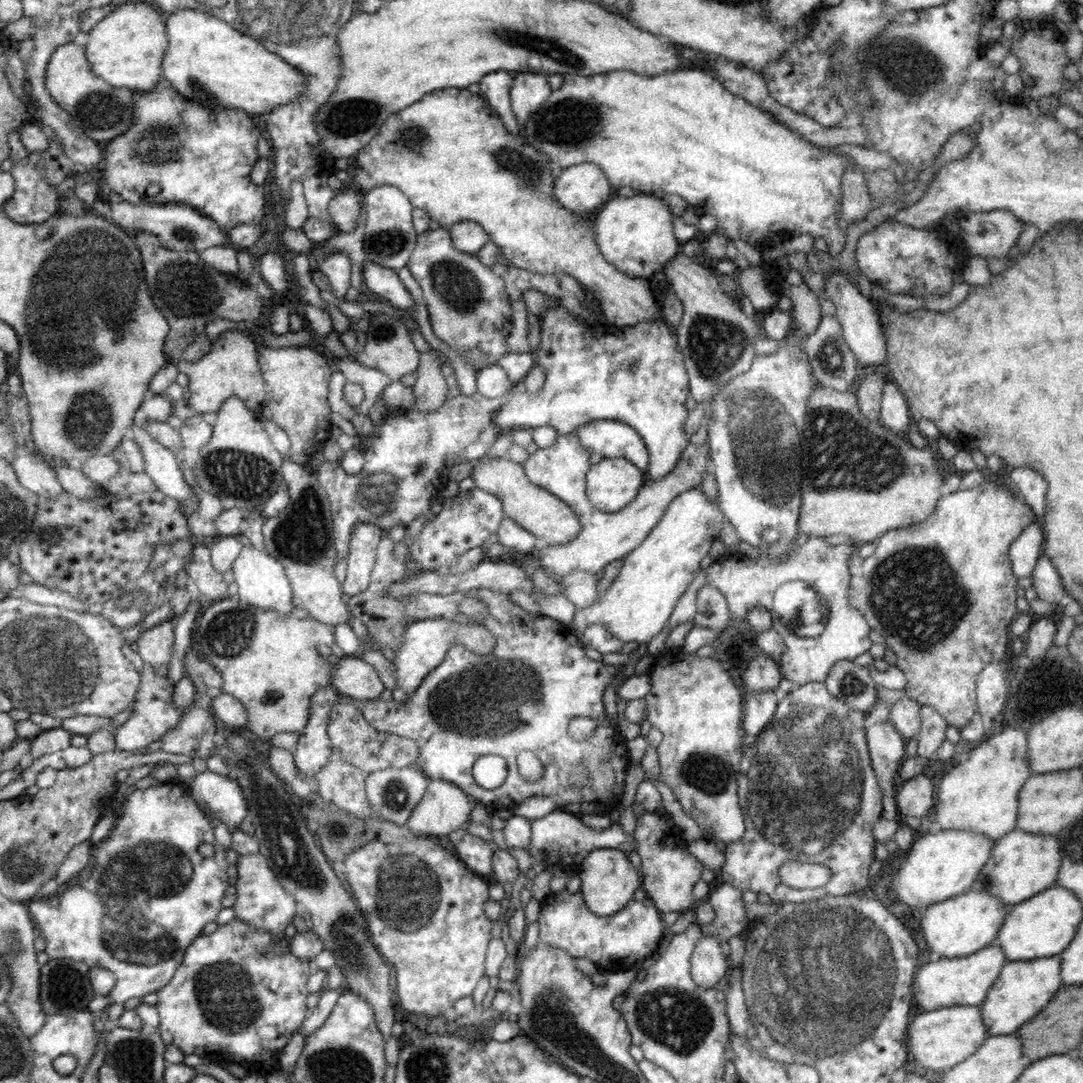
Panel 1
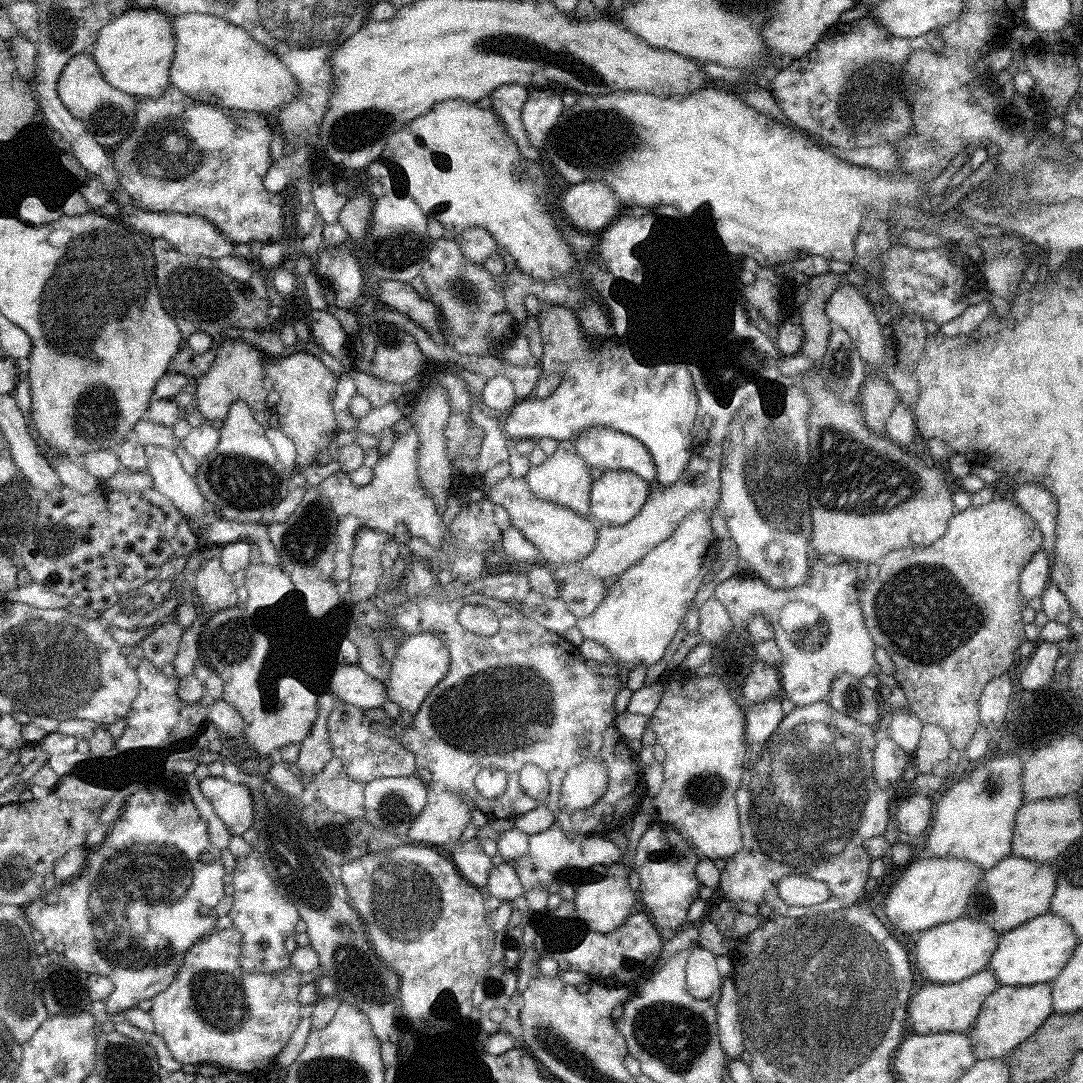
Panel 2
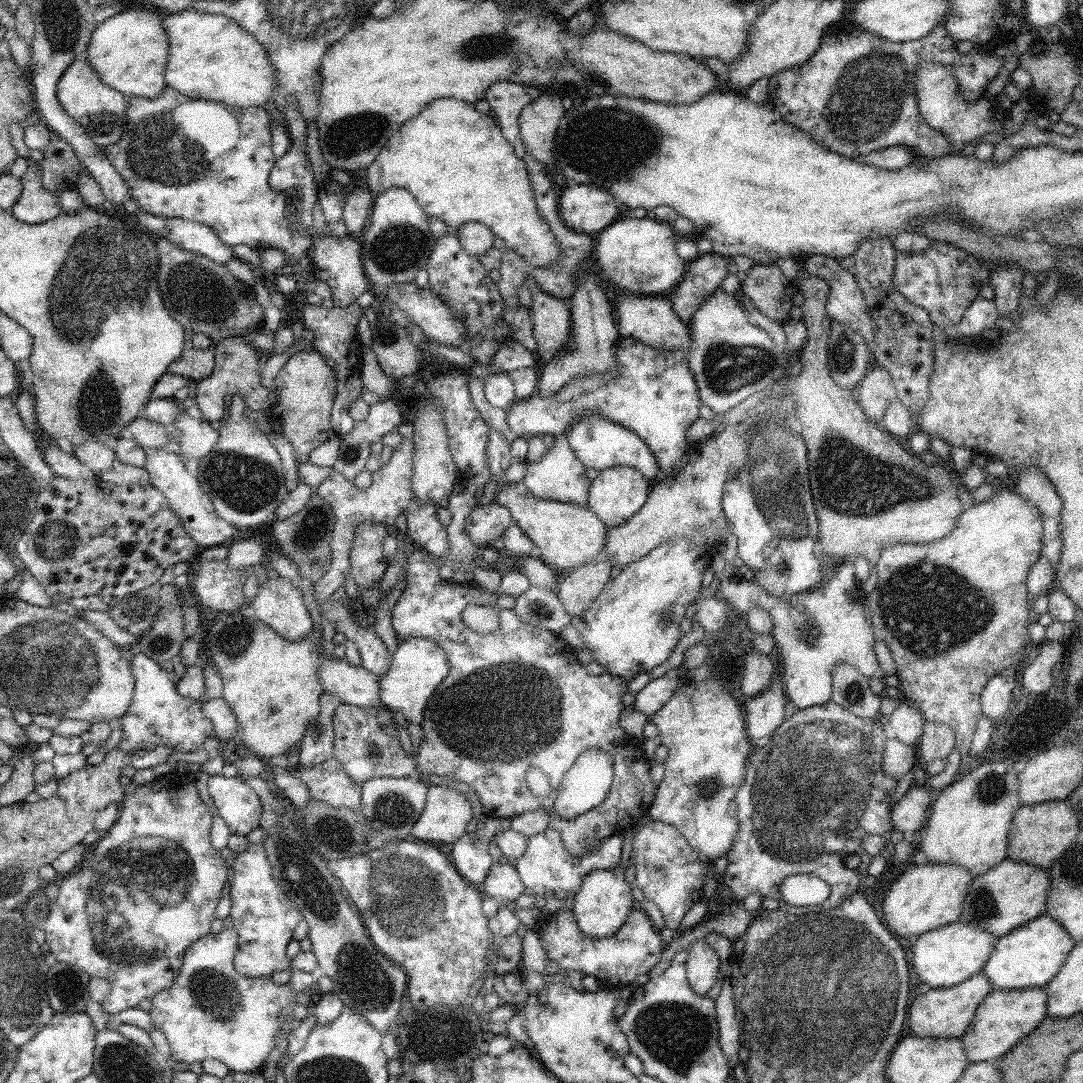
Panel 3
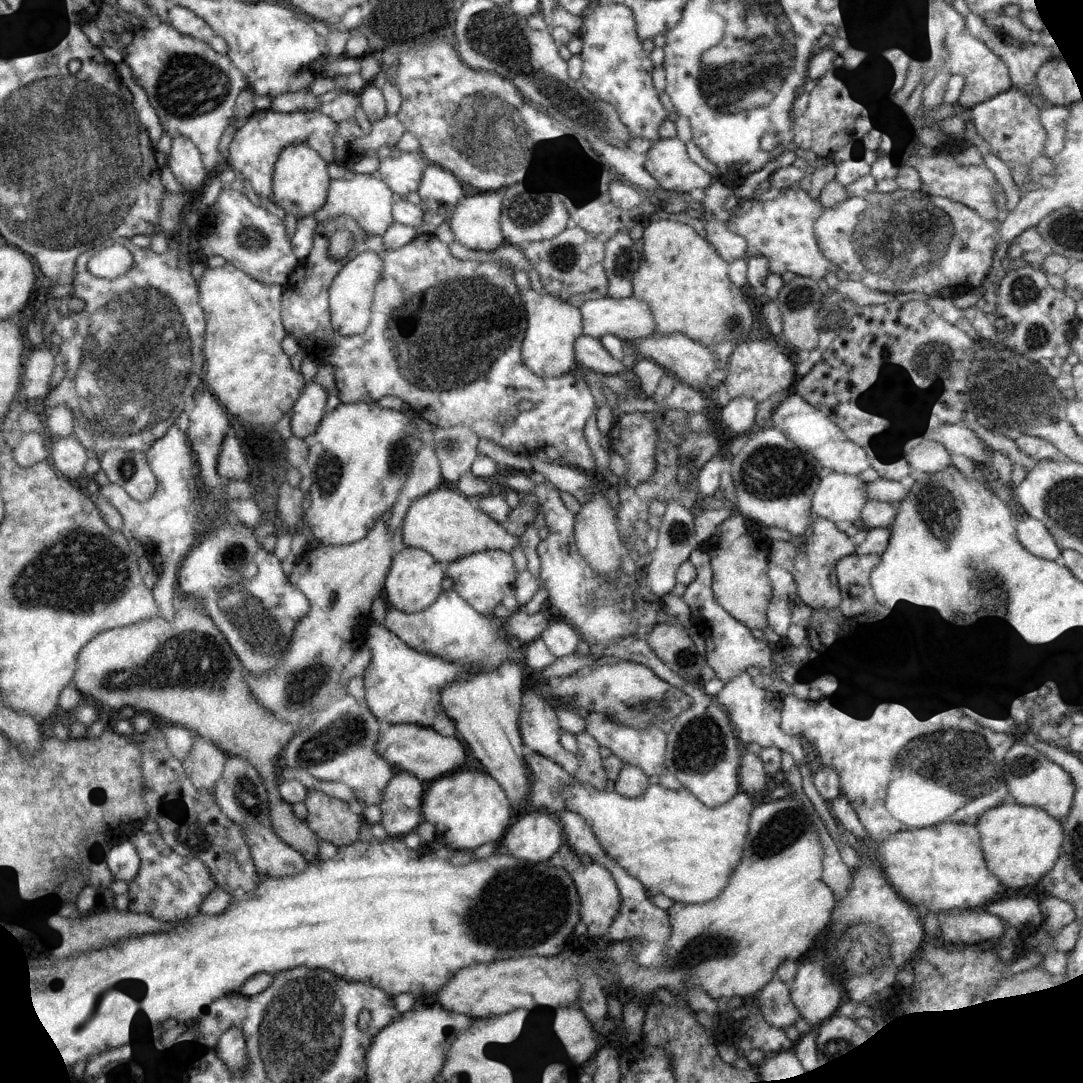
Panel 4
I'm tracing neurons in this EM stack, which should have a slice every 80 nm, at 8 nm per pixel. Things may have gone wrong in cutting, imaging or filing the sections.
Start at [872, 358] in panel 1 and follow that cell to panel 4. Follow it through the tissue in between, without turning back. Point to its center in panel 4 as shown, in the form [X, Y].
[271, 855]

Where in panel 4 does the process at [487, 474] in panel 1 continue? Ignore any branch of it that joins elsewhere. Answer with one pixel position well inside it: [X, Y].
[448, 524]

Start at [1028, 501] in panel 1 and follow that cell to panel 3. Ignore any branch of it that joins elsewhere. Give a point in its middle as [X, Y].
[1032, 485]

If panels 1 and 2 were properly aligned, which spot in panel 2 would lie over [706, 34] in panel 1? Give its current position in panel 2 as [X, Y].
[720, 51]

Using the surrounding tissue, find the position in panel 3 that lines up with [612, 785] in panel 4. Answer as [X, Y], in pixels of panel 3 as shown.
[494, 236]

